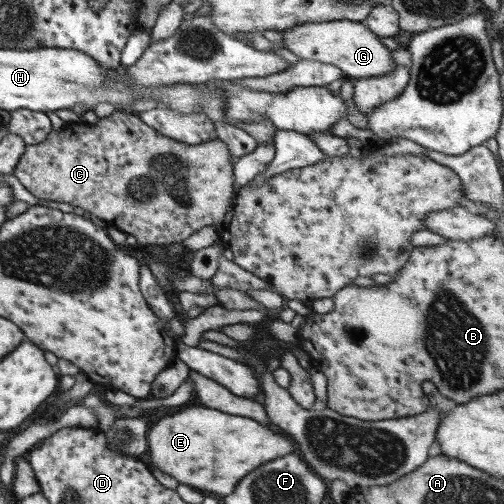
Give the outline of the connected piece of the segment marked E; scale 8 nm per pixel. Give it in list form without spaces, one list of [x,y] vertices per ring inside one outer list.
[[[190,406],[184,412],[162,418],[148,432],[148,454],[152,464],[205,495],[228,496],[255,468],[294,452],[296,444],[290,436],[252,418],[232,416],[202,406]]]

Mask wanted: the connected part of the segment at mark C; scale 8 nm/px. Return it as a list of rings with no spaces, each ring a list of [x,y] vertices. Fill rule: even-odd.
[[[115,111],[111,116],[102,118],[95,124],[84,122],[66,123],[60,130],[51,130],[48,138],[40,144],[26,145],[24,154],[20,157],[16,172],[14,175],[24,185],[24,188],[40,200],[53,200],[54,202],[66,202],[69,206],[80,206],[85,210],[89,217],[94,215],[108,222],[111,226],[122,230],[128,236],[131,236],[133,243],[140,246],[149,245],[173,245],[174,243],[185,244],[192,234],[198,233],[201,228],[206,226],[221,227],[226,214],[235,205],[238,195],[234,188],[234,165],[236,159],[232,159],[228,146],[220,139],[212,140],[198,145],[188,145],[177,142],[169,137],[159,134],[157,131],[147,126],[138,116],[130,112]]]

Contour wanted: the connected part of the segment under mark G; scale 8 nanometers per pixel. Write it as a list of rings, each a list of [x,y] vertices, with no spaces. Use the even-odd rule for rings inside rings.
[[[333,20],[330,22],[304,23],[280,32],[284,46],[302,60],[318,60],[324,64],[337,66],[350,79],[368,79],[370,77],[390,75],[398,66],[392,60],[390,49],[380,42],[364,23],[351,20]]]

